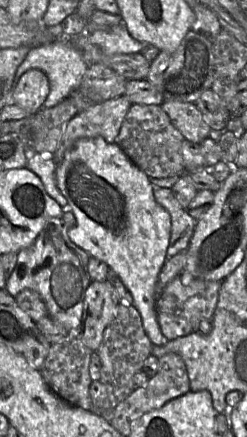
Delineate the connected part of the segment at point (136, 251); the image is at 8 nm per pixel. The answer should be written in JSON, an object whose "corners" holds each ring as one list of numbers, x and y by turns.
{"corners":[[95,137,79,139,66,151,56,167,55,179,76,219,75,225,68,230,70,240,90,257,105,262,120,278,133,298,133,305,140,313,143,328,151,343,156,346,165,345,168,339,161,332,156,313,156,284,167,260,171,218,156,202,149,177,128,158,117,143,108,143,102,137]]}

